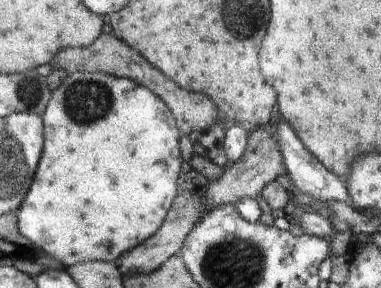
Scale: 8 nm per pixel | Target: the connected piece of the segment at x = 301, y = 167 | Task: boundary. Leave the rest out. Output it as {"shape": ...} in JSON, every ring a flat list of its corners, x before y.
{"shape":[[284,120,282,122,275,122,272,130,278,133,278,146,280,146,280,152,282,152,282,160,284,160,284,166,286,166,286,173,292,180,296,197,300,201,307,201,311,199,321,201,340,201,348,206,352,206,353,209,358,210,350,198,350,193,346,189,346,181,332,174,321,162,304,146,303,141,299,139,299,136,290,124,286,124]]}

